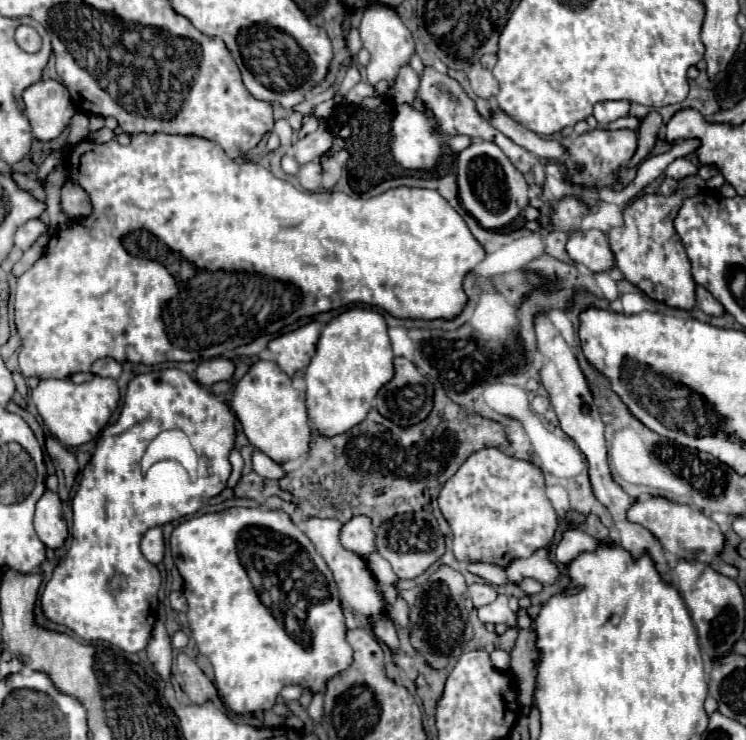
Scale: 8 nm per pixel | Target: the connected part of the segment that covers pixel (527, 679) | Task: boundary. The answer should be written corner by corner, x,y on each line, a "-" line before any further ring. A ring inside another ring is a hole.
521,629
519,637
515,641
515,647
511,651
511,667
517,683
517,699
523,707
523,713
529,713
529,707
533,703
535,683
537,683
537,663
539,663
539,651
535,647
535,631
533,629

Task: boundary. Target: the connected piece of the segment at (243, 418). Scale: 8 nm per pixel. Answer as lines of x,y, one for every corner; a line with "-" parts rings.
255,361
249,373
235,383
231,409
237,415
249,443
275,459
275,463
285,465
293,457
309,453
311,427
307,419
305,393
293,389
291,379
281,369
277,369
273,361

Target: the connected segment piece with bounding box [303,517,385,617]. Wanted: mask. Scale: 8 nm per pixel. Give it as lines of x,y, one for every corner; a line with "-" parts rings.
311,517
311,519
303,521
303,533
311,539
311,543
315,545
315,549
319,551
319,555
325,559
327,567
331,569
343,601
347,605
351,605
351,609
355,613
361,613
365,617
383,615
385,613
385,607
383,607
383,599
381,599
381,595
377,591
375,577
371,575
371,571
367,569
365,561
359,555
355,555
353,551
347,551
347,549
341,547
341,543
339,543
339,529
341,529
341,523
335,521
335,519

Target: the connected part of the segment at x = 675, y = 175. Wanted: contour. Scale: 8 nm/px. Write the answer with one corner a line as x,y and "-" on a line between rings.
681,157
669,164
666,170
666,175
668,177
680,181
689,175
694,175
697,173
698,167
691,161

